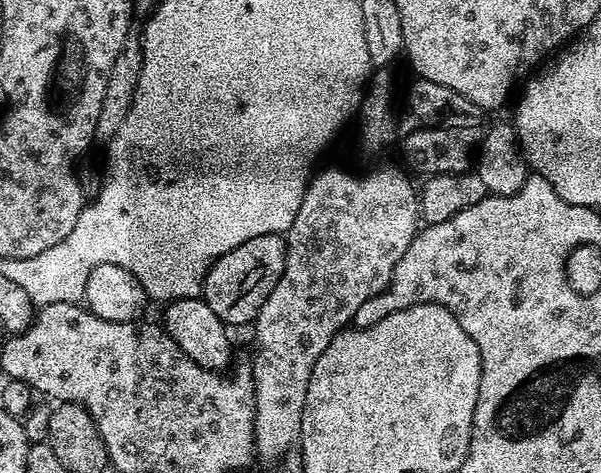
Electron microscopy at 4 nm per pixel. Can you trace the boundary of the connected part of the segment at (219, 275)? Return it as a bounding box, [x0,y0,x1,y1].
[200,235,286,327]

